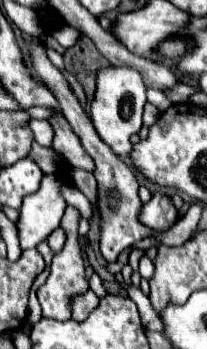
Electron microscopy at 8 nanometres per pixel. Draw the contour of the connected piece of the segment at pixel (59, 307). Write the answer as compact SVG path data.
M72 206L66 208L66 214L62 218L62 228L66 232L66 244L64 248L54 256L52 260L52 272L48 276L48 280L38 288L38 300L42 306L42 318L54 318L54 320L68 320L70 318L70 308L68 308L68 300L72 296L76 296L78 292L84 292L88 288L88 282L84 278L84 260L82 260L82 248L80 248L80 238L78 238L78 216L80 212Z

